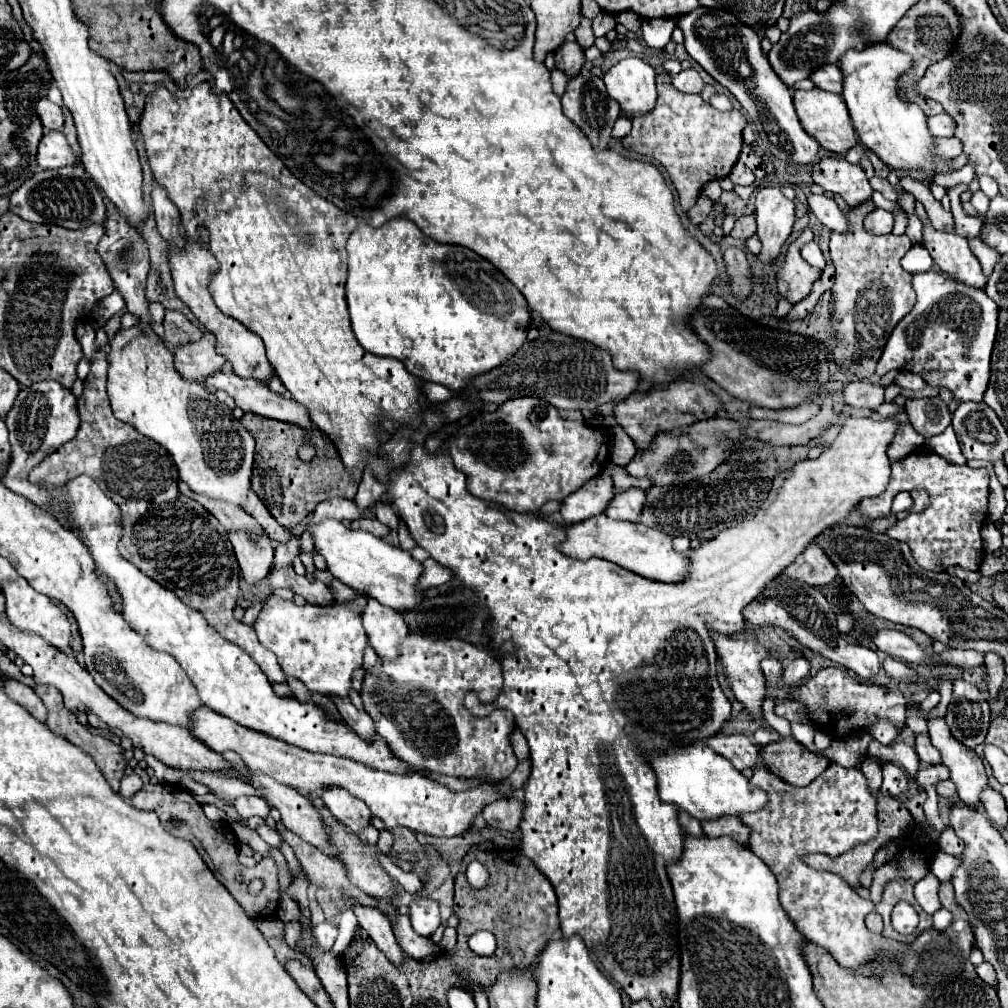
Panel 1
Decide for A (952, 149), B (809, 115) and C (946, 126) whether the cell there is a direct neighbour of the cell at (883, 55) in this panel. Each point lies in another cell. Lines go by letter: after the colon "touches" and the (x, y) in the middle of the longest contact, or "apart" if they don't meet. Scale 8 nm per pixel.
A: touches (939, 151)
B: touches (849, 116)
C: touches (929, 129)

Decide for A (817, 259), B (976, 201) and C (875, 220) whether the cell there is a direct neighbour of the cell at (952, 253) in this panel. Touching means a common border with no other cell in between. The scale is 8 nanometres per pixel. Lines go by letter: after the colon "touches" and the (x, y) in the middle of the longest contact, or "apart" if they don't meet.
A: apart
B: apart
C: apart

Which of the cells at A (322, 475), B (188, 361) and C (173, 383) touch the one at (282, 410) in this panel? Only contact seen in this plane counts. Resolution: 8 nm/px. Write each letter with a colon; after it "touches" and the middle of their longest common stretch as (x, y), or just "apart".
A: touches (279, 420)
B: touches (210, 374)
C: touches (208, 388)

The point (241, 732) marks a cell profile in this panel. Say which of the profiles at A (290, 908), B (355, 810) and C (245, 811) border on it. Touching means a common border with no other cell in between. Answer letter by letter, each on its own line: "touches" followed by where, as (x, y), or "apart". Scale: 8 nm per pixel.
A: apart
B: touches (350, 793)
C: apart

